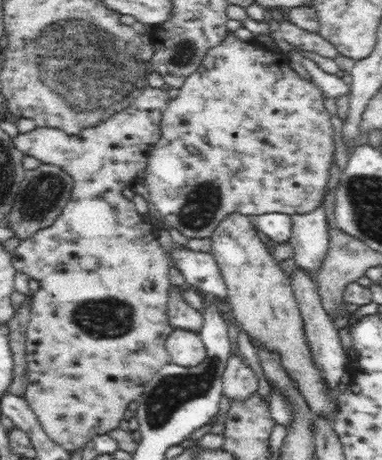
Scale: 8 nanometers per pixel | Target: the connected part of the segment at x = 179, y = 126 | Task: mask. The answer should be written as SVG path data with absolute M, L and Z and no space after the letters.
M233 32L220 42L218 46L211 48L200 66L200 69L185 80L184 87L175 100L170 100L167 110L163 112L161 120L161 136L148 156L147 166L141 177L141 182L149 191L149 201L155 205L159 216L163 216L166 224L177 228L187 238L209 238L217 228L217 225L231 213L241 213L248 217L269 214L285 213L303 214L311 212L324 203L325 191L330 178L331 166L333 166L333 154L335 145L333 142L333 124L331 114L327 112L321 89L313 82L308 82L299 77L290 68L290 59L285 51L275 48L259 47L253 41L247 42L235 37Z

